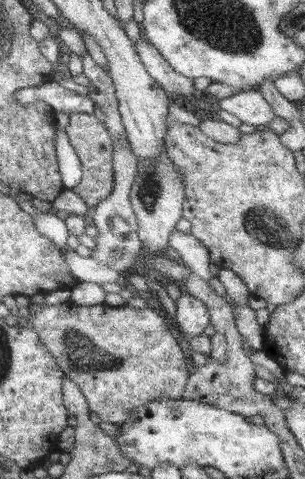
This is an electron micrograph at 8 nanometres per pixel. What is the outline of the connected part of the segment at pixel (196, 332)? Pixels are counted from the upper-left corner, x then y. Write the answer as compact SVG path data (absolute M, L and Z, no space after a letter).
M191 293L180 296L176 301L176 328L186 336L199 336L207 325L212 324L212 318L207 305Z

